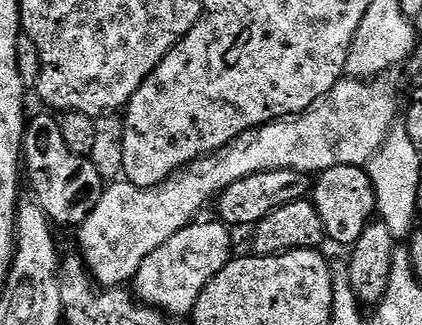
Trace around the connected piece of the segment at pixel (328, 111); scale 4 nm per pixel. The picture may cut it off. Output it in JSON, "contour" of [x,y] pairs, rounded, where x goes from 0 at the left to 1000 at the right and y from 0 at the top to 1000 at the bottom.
{"contour":[[[810,243],[725,348],[706,348],[699,360],[668,360],[664,372],[645,372],[616,385],[611,397],[585,403],[557,425],[533,458],[441,508],[436,520],[427,520],[422,532],[412,532],[408,545],[398,545],[367,575],[341,582],[320,575],[294,551],[270,554],[246,585],[225,643],[180,708],[182,742],[192,751],[187,788],[232,880],[294,880],[322,852],[325,825],[348,785],[358,785],[358,772],[367,772],[367,760],[386,760],[386,748],[396,748],[405,723],[460,689],[469,665],[464,655],[495,615],[498,628],[528,585],[547,575],[547,563],[566,563],[566,551],[585,551],[585,538],[604,538],[614,526],[699,520],[711,532],[754,538],[770,520],[806,508],[863,511],[893,474],[898,452],[908,452],[943,360],[941,286],[912,243]]]}

